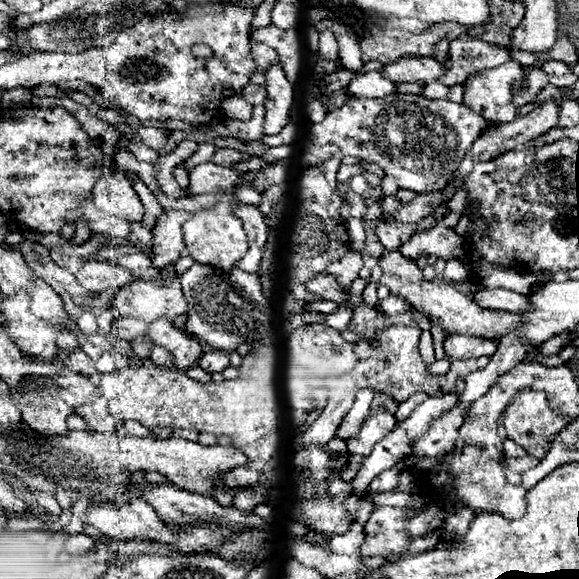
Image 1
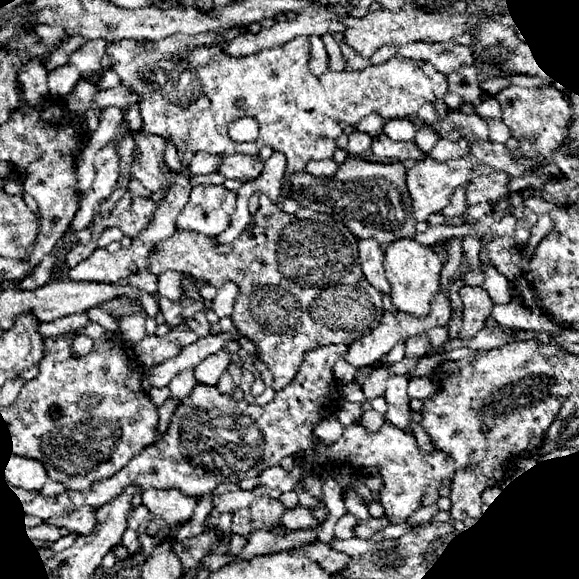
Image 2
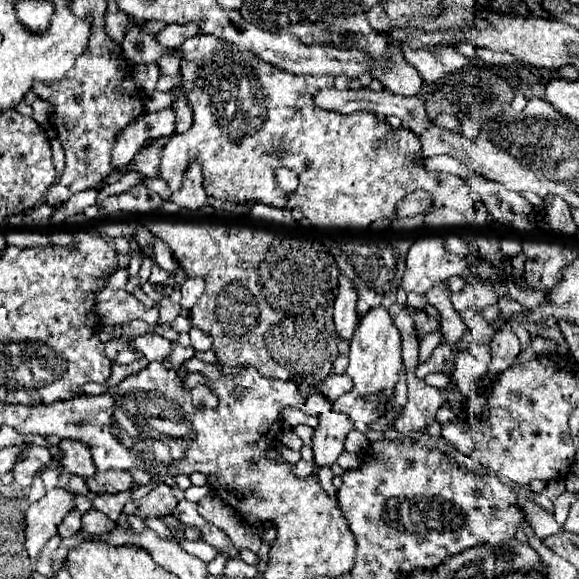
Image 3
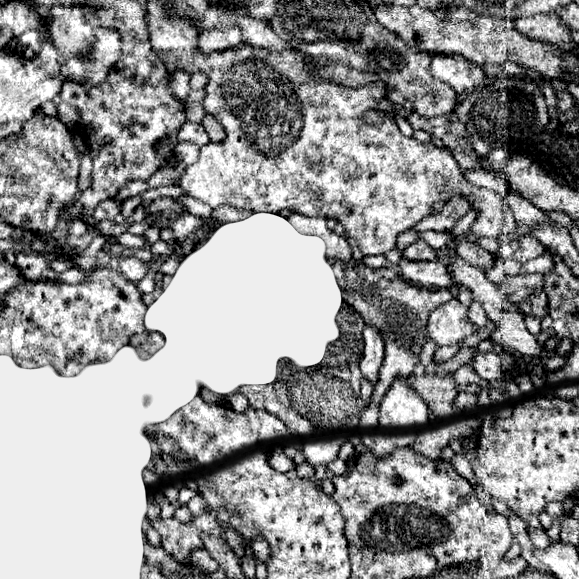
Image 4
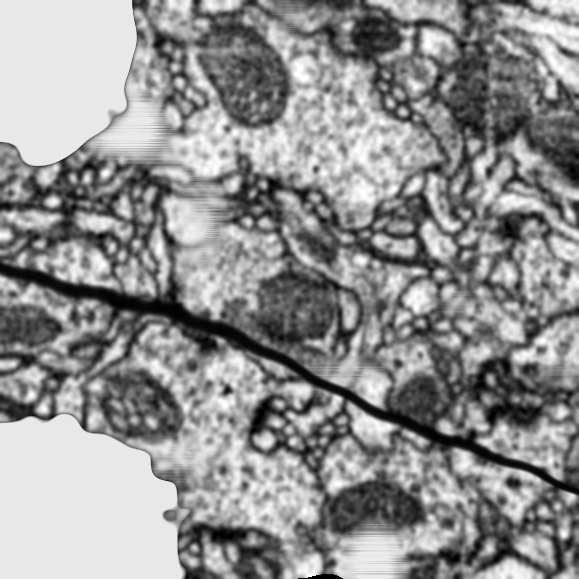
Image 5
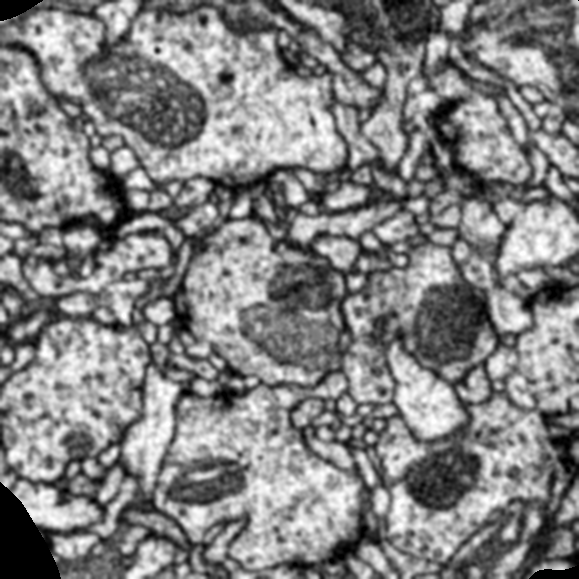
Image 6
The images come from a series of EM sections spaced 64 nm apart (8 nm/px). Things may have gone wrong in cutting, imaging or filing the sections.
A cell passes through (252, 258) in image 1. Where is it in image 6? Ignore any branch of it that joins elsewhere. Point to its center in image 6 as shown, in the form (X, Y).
(342, 253)

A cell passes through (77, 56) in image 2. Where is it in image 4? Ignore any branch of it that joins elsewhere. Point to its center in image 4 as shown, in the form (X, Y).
(214, 41)

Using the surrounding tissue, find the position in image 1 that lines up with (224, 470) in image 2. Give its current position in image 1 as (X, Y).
(423, 110)

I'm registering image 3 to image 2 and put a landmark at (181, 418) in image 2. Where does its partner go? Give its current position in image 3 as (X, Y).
(123, 388)

